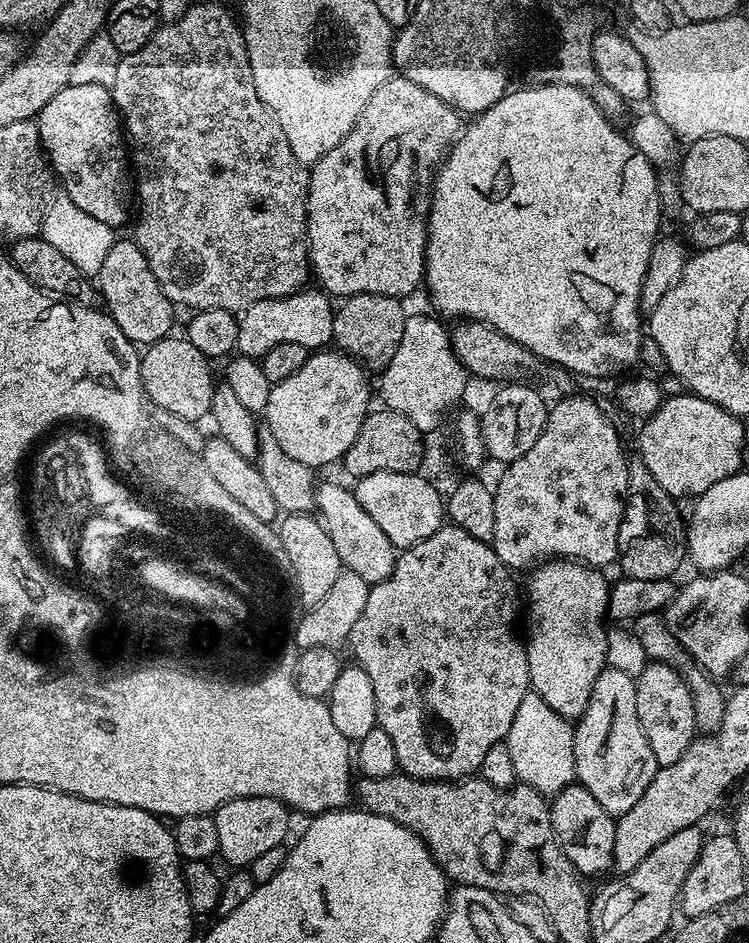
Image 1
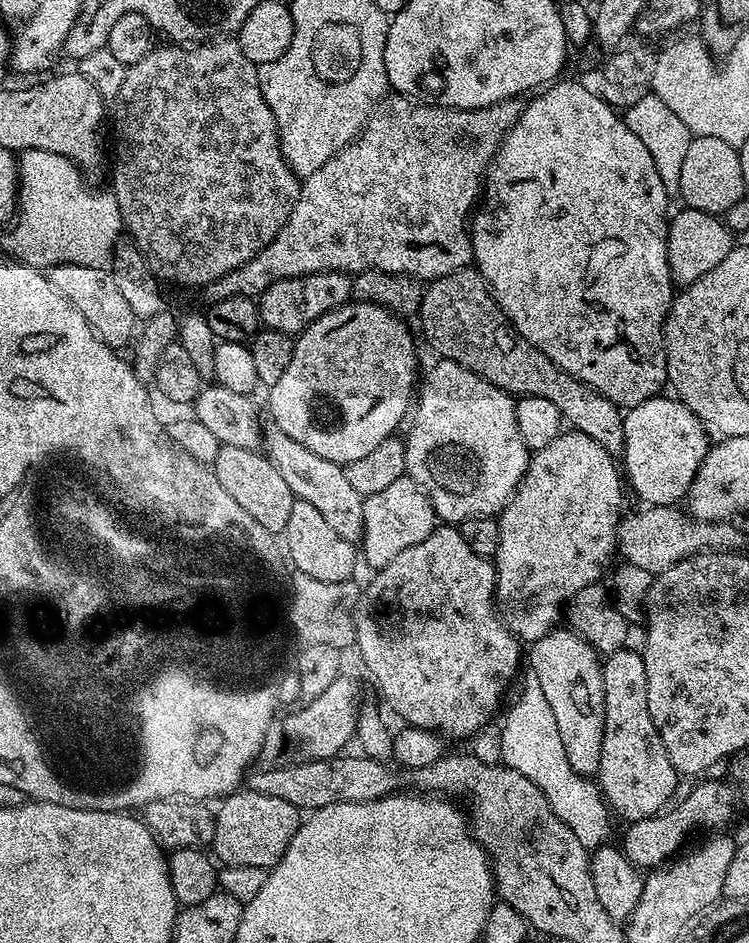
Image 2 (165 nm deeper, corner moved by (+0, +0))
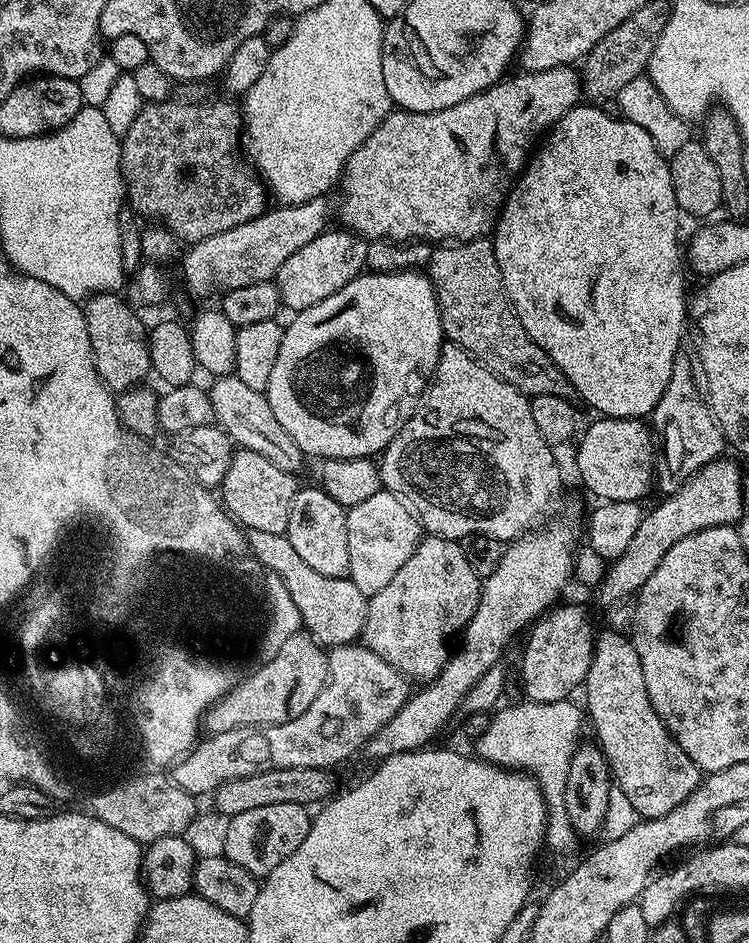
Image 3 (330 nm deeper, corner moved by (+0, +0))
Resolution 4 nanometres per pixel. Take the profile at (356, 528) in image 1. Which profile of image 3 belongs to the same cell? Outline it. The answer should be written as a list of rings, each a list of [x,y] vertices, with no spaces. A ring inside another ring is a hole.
[[[235,374],[217,376],[211,383],[212,388],[209,387],[207,393],[216,415],[215,423],[224,429],[233,445],[254,450],[254,454],[262,454],[262,458],[270,458],[270,462],[274,462],[274,466],[282,466],[282,470],[299,473],[299,468],[306,463],[304,451],[293,442],[290,434],[286,434],[286,430],[282,430],[278,418],[274,418],[267,395],[246,386],[246,382],[239,380]]]

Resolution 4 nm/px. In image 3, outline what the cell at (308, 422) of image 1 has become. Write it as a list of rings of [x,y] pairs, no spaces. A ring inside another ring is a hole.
[[[409,270],[406,272],[370,272],[365,271],[363,274],[356,276],[346,286],[342,286],[342,290],[338,290],[338,294],[330,294],[330,298],[324,299],[322,302],[318,302],[318,306],[310,306],[306,310],[295,313],[291,317],[292,321],[287,321],[284,337],[282,338],[282,347],[278,350],[278,359],[274,362],[274,370],[270,373],[270,382],[268,383],[268,391],[266,393],[268,401],[270,402],[270,410],[274,414],[274,418],[278,418],[278,422],[282,425],[282,430],[286,430],[286,434],[290,434],[290,438],[304,451],[305,457],[312,458],[312,456],[320,456],[324,460],[330,458],[362,458],[363,456],[372,458],[377,454],[383,453],[387,448],[388,443],[402,430],[402,426],[408,419],[414,414],[416,405],[419,404],[421,396],[424,395],[424,389],[428,387],[438,362],[440,361],[440,354],[444,351],[446,343],[446,337],[442,326],[440,325],[440,311],[438,310],[438,302],[436,301],[436,295],[434,294],[434,286],[432,281],[428,279],[427,275],[420,270]]]

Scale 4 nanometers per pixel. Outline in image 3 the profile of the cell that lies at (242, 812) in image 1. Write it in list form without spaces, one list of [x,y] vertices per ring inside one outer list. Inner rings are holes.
[[[277,802],[274,806],[245,810],[230,819],[223,855],[248,870],[252,876],[263,878],[274,870],[274,866],[278,866],[278,862],[286,862],[286,858],[302,846],[306,834],[310,834],[311,825],[312,816],[303,804]]]

